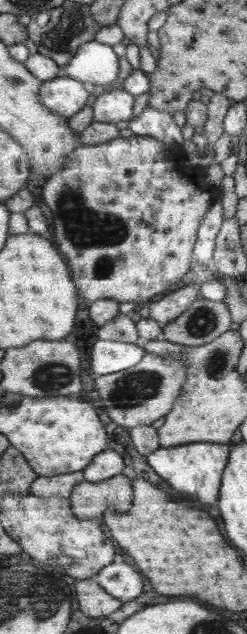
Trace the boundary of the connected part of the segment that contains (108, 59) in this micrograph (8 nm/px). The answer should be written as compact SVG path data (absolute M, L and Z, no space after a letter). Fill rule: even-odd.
M94 39L79 46L66 67L62 68L62 75L82 83L110 85L118 77L118 57L110 45Z

